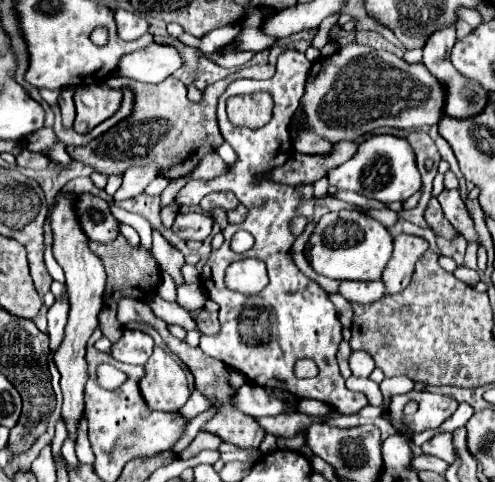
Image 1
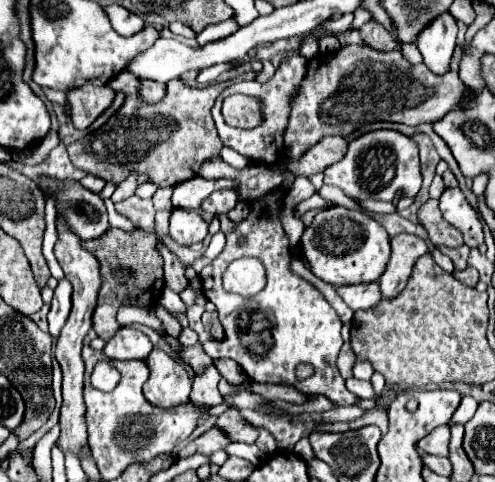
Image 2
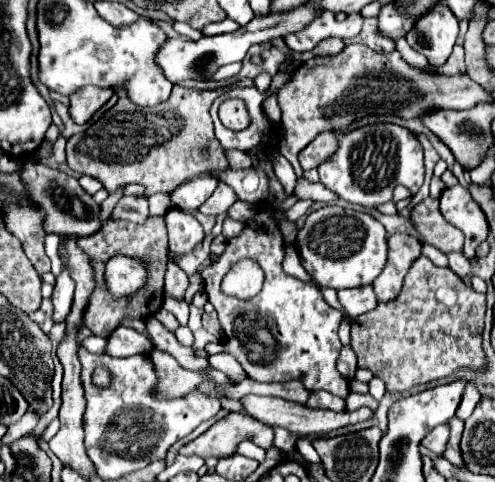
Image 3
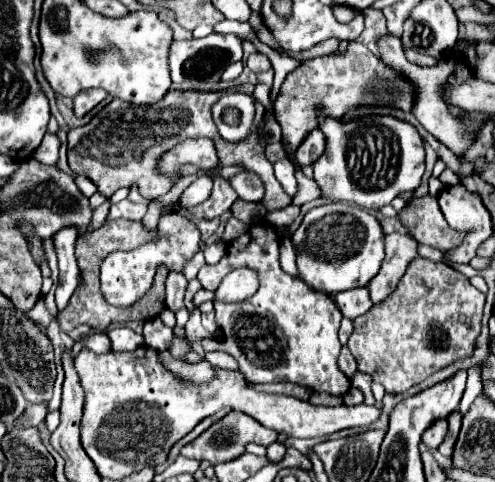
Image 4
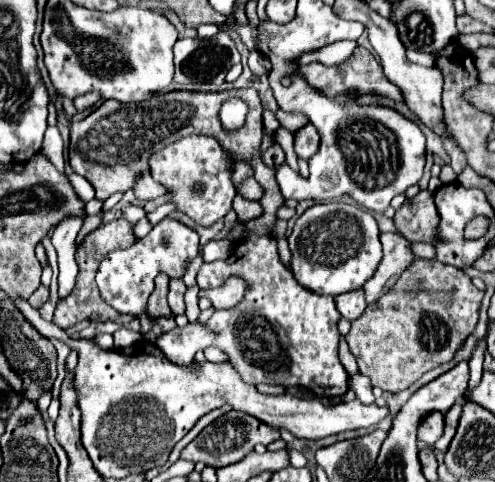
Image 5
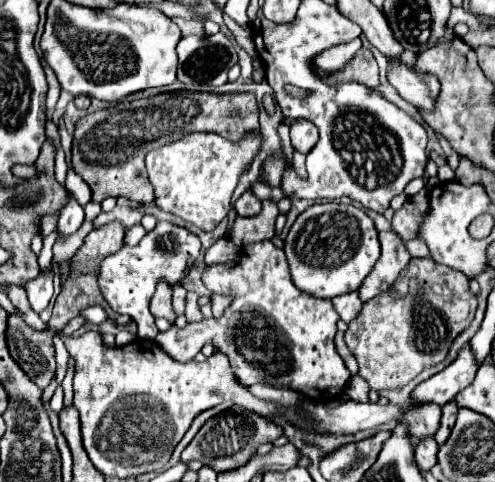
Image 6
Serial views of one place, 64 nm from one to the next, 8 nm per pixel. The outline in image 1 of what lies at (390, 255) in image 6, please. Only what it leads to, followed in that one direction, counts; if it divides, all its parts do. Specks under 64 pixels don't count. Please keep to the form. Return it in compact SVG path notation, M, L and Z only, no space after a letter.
M398 234L394 238L394 254L382 274L386 294L398 294L410 284L416 260L428 250L428 242L418 236Z

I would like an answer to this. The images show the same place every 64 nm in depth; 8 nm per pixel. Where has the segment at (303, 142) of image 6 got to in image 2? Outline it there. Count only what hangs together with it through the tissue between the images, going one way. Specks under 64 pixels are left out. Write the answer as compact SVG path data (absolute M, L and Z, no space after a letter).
M324 136L312 148L308 148L298 162L294 162L294 174L310 176L322 172L328 164L334 164L344 156L346 140L342 136Z

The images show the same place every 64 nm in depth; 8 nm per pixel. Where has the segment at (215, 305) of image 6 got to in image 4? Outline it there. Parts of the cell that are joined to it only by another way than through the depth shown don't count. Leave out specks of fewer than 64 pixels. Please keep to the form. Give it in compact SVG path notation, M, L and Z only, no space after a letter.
M240 268L230 272L218 290L214 292L201 288L194 296L194 304L199 307L205 301L224 302L224 304L234 304L242 302L248 296L252 296L258 288L258 276L250 268Z

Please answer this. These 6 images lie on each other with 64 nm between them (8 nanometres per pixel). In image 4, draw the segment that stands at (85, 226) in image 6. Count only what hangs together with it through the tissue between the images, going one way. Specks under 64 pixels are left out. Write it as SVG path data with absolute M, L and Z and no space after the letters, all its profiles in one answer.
M107 199L93 212L91 224L89 225L88 231L92 231L104 225L107 220L106 218L109 213L110 206L111 202Z

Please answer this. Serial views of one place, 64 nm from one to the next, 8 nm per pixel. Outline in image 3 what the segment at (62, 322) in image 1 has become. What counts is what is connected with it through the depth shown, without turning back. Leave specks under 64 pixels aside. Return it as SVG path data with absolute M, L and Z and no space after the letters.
M62 266L62 272L56 278L56 286L54 286L54 294L52 294L52 302L54 302L54 322L64 322L70 306L72 306L72 298L74 298L74 280L70 276L70 270L66 266Z

